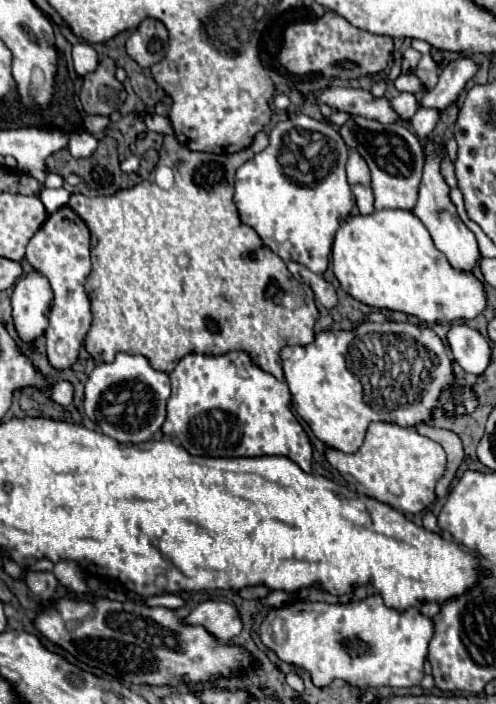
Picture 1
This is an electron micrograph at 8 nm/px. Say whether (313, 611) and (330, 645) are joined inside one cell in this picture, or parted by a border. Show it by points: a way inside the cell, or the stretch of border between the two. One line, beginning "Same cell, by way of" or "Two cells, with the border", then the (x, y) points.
Same cell, by way of (312, 635)

